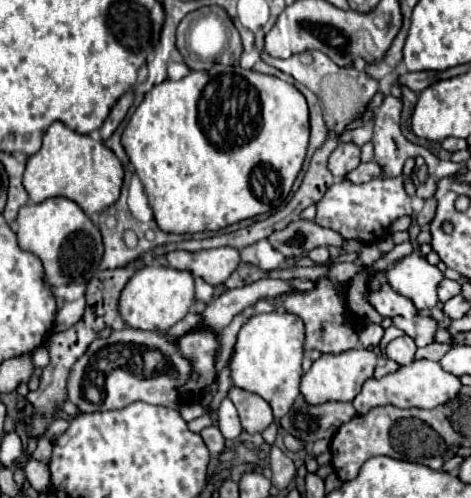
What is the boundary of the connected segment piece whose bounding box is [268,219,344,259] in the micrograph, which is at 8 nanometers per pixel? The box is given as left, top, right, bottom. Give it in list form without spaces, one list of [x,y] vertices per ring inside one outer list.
[[[296,219],[280,231],[274,231],[268,237],[268,243],[280,251],[286,259],[298,259],[316,247],[340,247],[344,243],[342,235],[316,225],[314,221]]]

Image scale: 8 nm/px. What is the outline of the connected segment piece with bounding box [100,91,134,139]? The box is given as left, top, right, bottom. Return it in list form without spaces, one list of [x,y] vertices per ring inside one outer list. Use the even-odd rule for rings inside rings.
[[[126,91],[126,93],[116,101],[116,105],[112,107],[112,111],[110,111],[110,115],[106,117],[104,125],[100,127],[102,139],[108,139],[108,137],[114,133],[114,129],[122,123],[122,119],[126,117],[126,113],[128,113],[132,101],[134,101],[134,91]]]

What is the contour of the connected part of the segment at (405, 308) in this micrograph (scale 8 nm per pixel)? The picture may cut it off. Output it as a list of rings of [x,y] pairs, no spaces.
[[[388,283],[382,285],[380,291],[368,291],[368,301],[372,303],[372,307],[382,315],[382,317],[396,317],[402,315],[406,319],[414,317],[418,313],[418,309],[414,307],[414,303],[402,295],[398,295]]]

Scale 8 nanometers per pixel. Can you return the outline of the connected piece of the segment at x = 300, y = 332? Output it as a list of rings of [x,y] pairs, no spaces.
[[[260,313],[248,319],[238,333],[234,345],[234,357],[230,361],[232,381],[236,387],[256,393],[266,399],[280,419],[288,413],[294,399],[300,395],[302,379],[302,357],[304,357],[304,325],[300,317],[292,313]]]

